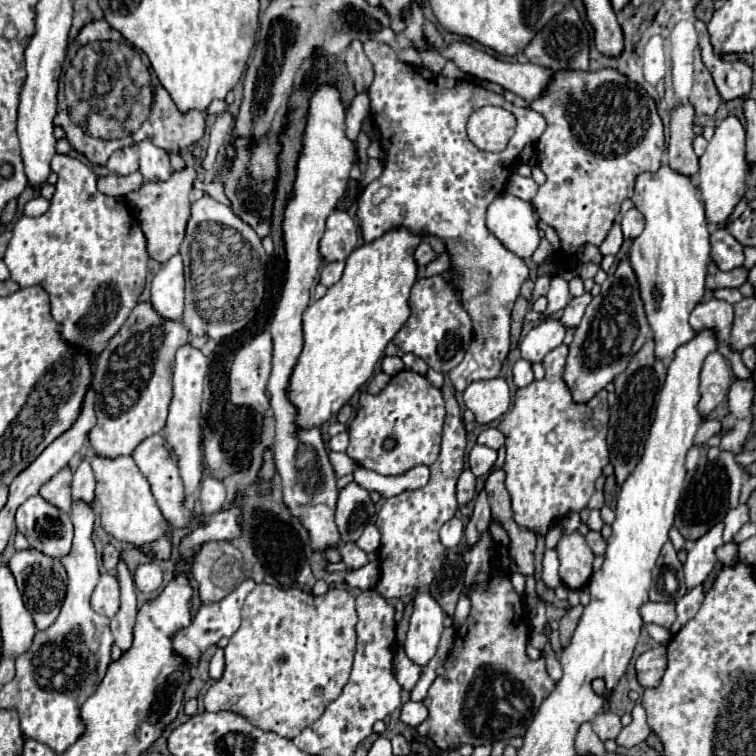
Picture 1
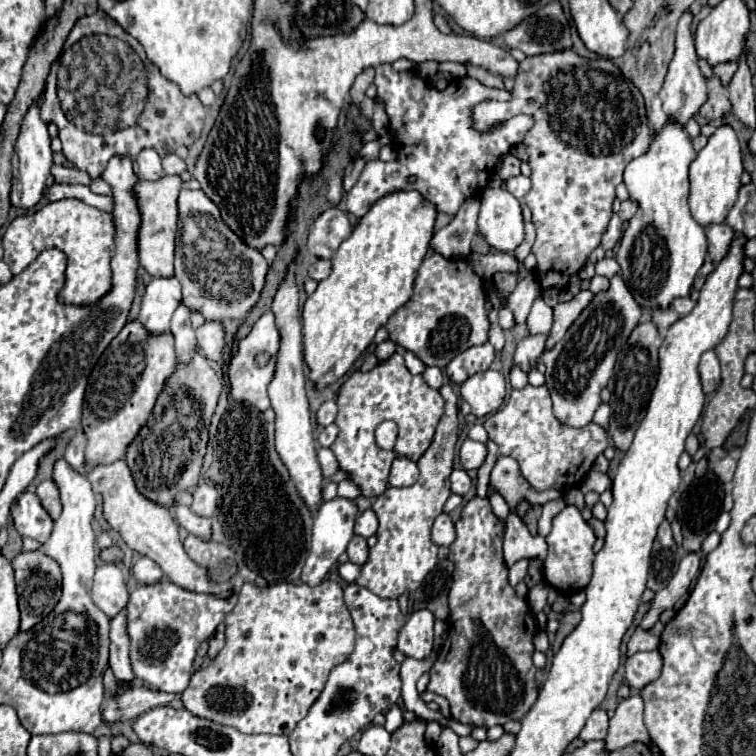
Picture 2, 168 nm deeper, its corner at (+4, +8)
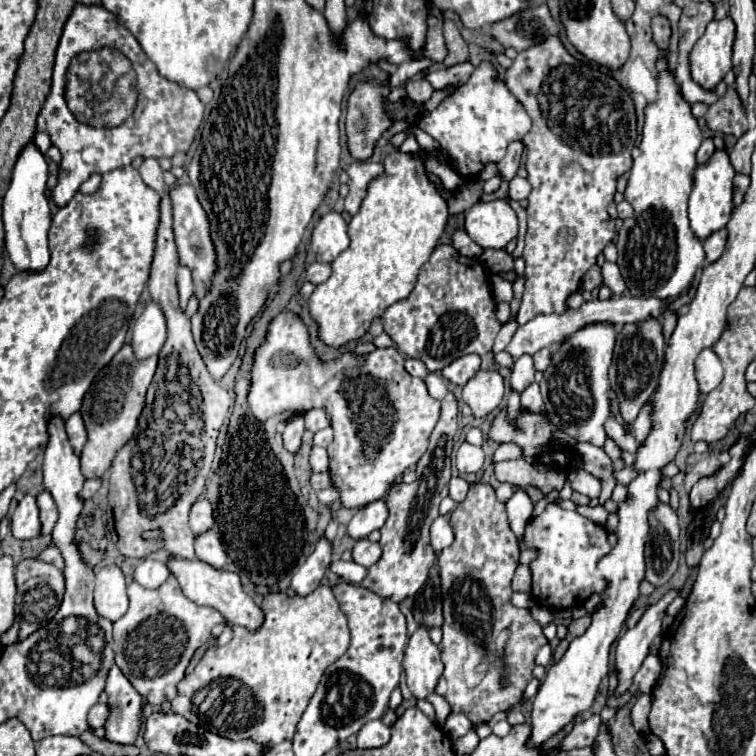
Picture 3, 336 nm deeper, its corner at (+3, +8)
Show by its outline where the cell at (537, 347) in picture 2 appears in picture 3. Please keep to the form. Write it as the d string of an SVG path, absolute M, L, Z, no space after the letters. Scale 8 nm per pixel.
M523 355L523 359L517 359L511 369L511 389L517 393L523 393L525 387L533 383L533 359L529 355Z

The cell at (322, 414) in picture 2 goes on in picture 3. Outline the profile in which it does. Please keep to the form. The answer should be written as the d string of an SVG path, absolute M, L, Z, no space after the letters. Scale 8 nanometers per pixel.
M311 409L303 417L305 417L305 429L309 429L313 433L317 433L319 429L329 427L329 419L327 419L323 409Z

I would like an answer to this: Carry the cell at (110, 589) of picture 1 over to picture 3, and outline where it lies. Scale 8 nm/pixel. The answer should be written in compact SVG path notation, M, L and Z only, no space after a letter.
M117 565L103 567L95 577L95 609L101 617L117 621L127 611L127 583Z

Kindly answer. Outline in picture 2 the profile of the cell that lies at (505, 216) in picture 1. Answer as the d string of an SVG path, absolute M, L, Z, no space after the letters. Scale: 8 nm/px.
M504 187L482 191L478 231L488 245L512 253L524 241L524 219L520 201Z

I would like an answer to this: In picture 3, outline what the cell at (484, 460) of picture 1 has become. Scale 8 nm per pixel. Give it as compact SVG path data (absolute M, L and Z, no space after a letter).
M463 443L455 457L455 465L459 473L477 473L483 467L483 461L485 461L483 449L469 443Z

